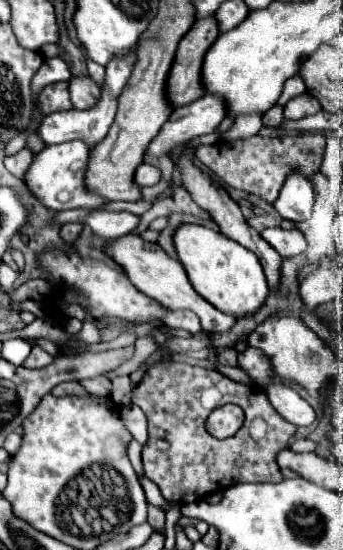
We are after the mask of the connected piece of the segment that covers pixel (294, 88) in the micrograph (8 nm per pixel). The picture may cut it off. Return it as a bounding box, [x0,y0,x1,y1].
[277,75,307,107]

